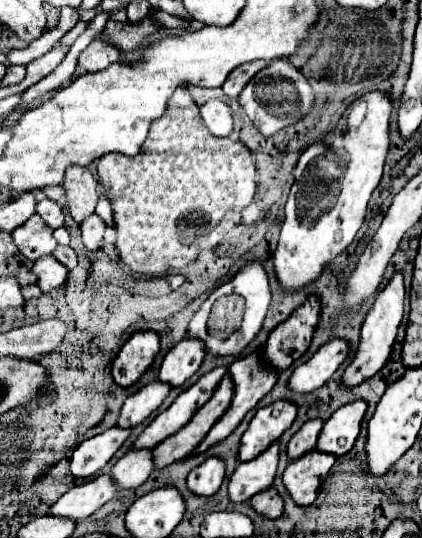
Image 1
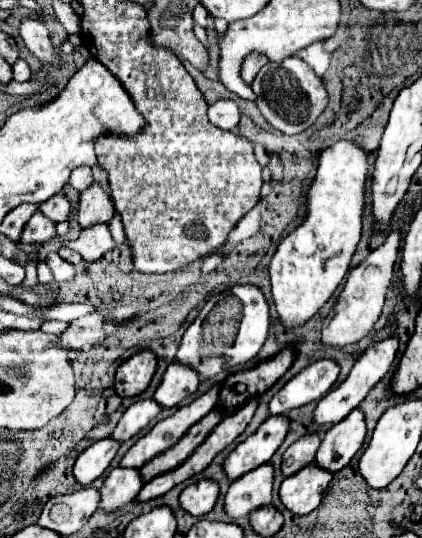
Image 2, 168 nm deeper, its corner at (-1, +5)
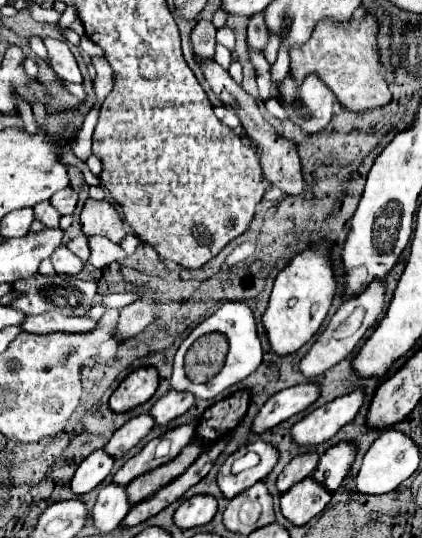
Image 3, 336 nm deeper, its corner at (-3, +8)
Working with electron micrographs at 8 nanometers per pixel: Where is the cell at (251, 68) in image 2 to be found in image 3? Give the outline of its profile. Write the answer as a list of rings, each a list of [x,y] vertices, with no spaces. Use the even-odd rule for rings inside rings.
[[[263,12],[253,14],[249,18],[249,28],[247,28],[247,42],[249,42],[249,46],[255,48],[255,50],[263,50],[265,44],[267,44],[267,36],[269,36],[269,30],[267,30]]]

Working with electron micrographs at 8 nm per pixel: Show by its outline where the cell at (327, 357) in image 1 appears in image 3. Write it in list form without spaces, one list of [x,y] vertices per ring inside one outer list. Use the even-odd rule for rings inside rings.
[[[315,382],[297,384],[293,388],[277,392],[257,412],[257,416],[251,424],[251,434],[261,436],[263,432],[289,420],[291,416],[307,410],[317,400],[317,396],[319,396],[319,386]]]

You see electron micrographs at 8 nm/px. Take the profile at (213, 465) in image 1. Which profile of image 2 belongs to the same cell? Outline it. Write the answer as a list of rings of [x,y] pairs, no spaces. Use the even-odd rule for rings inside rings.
[[[203,479],[185,487],[181,491],[179,501],[185,511],[189,511],[195,517],[201,517],[213,509],[217,495],[219,495],[219,483],[213,479]]]

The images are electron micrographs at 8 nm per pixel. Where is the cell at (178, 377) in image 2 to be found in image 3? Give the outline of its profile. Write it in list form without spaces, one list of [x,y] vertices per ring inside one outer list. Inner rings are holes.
[[[171,390],[167,396],[159,398],[157,404],[151,408],[155,426],[165,426],[171,420],[183,416],[193,406],[193,400],[195,398],[189,392],[175,392],[175,390]]]

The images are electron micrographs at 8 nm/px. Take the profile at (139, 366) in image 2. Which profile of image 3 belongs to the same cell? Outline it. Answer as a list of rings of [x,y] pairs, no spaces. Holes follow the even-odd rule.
[[[141,368],[129,374],[119,388],[113,392],[109,400],[109,408],[113,412],[129,412],[141,404],[145,404],[157,390],[159,376],[155,368]]]

